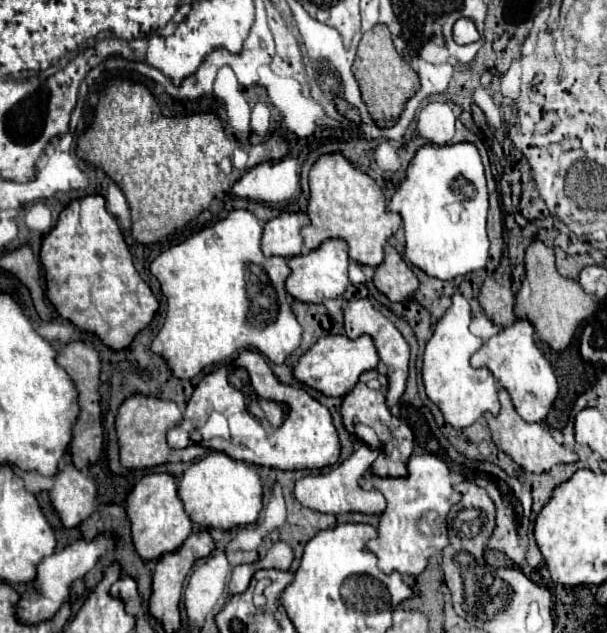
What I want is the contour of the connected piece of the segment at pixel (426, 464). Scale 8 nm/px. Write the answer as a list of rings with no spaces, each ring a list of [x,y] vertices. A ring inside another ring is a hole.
[[[414,452],[408,461],[408,476],[406,478],[380,478],[374,474],[364,474],[360,478],[362,488],[380,490],[388,500],[388,506],[380,516],[378,538],[368,542],[368,550],[372,550],[378,556],[378,566],[382,572],[390,574],[396,570],[400,574],[420,574],[420,572],[424,572],[430,556],[440,552],[448,544],[446,516],[448,516],[450,506],[460,502],[460,492],[456,492],[453,488],[453,484],[459,483],[460,477],[462,477],[462,481],[467,479],[464,474],[450,470],[440,458],[436,458],[428,452]]]

